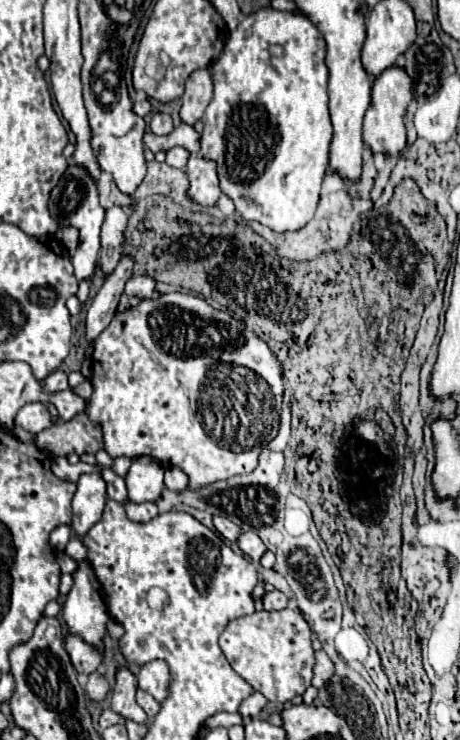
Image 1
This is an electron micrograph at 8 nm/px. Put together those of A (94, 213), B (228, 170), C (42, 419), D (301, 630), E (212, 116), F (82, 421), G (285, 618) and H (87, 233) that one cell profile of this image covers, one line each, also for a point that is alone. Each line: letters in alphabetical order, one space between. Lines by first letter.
A H
B E
C
D G
F

